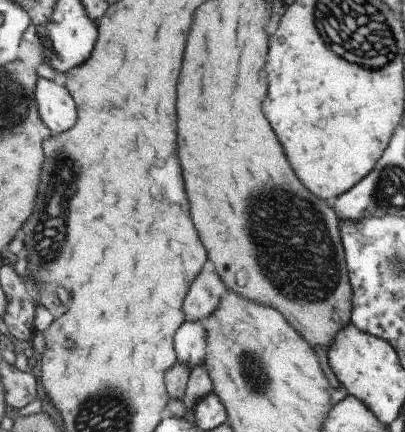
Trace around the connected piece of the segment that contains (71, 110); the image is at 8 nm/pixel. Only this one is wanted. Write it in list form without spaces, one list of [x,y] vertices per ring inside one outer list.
[[[39,77],[36,95],[40,115],[55,134],[67,132],[75,126],[77,106],[66,85]]]

